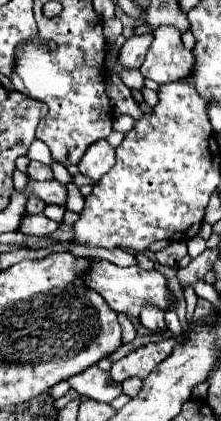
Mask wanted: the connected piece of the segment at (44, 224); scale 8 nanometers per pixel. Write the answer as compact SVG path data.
M26 213L20 225L20 231L26 235L52 235L58 227L60 223L48 219L44 213L38 213L38 215Z

